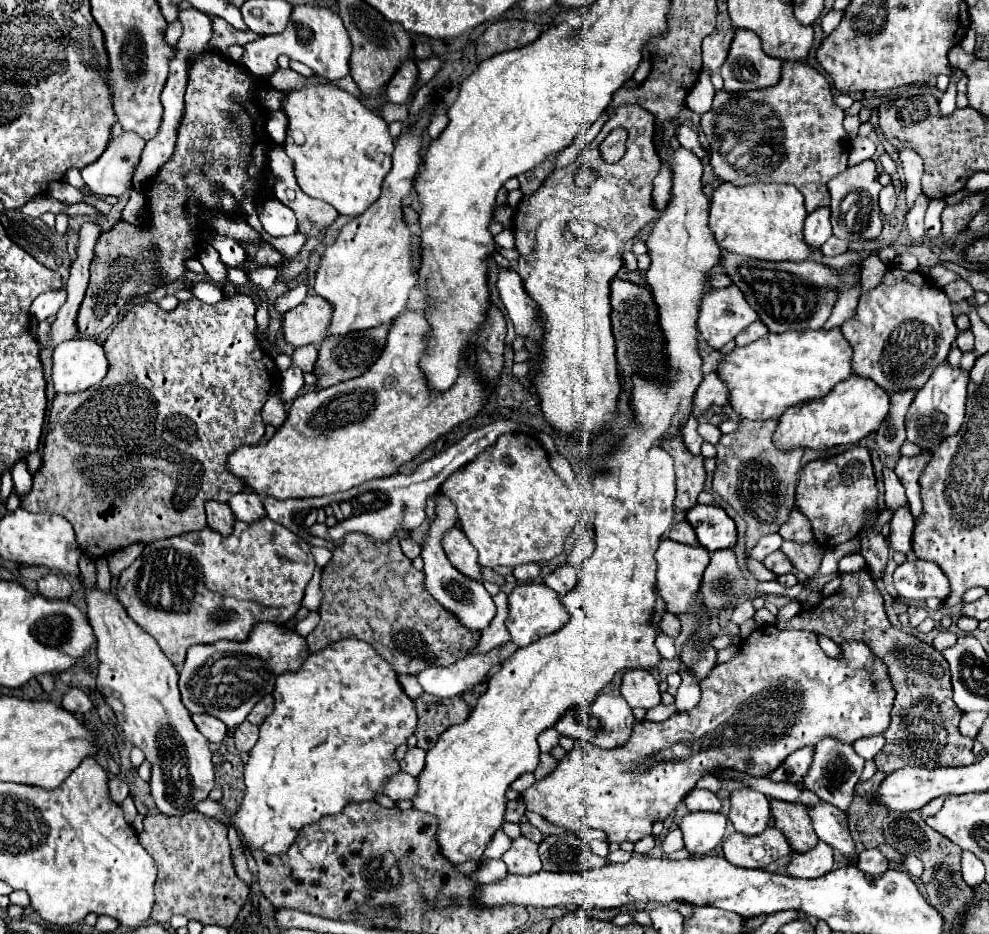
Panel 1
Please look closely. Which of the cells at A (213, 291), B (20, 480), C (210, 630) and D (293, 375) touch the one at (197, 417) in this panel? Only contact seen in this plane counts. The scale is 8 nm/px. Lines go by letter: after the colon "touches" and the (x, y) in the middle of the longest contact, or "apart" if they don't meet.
A: touches (209, 303)
B: touches (30, 488)
C: touches (176, 535)
D: touches (280, 382)

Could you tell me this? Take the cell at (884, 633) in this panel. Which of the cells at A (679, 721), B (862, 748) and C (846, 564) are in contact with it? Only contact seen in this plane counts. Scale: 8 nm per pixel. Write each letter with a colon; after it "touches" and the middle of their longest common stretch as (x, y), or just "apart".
A: touches (888, 673)
B: touches (882, 746)
C: touches (853, 571)

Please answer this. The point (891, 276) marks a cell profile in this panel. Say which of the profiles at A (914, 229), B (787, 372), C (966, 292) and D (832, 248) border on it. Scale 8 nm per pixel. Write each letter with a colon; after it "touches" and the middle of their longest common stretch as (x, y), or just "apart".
A: apart
B: touches (852, 347)
C: touches (947, 295)
D: apart

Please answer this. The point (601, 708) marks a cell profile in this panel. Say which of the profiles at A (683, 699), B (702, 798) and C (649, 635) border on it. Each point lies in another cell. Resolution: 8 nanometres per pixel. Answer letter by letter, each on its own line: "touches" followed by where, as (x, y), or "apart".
A: apart
B: apart
C: touches (577, 706)

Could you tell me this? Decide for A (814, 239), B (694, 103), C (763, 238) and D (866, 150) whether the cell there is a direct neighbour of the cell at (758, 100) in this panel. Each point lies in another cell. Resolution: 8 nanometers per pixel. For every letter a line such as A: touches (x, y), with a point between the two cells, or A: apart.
A: touches (818, 207)
B: touches (711, 105)
C: touches (771, 183)
D: touches (847, 153)

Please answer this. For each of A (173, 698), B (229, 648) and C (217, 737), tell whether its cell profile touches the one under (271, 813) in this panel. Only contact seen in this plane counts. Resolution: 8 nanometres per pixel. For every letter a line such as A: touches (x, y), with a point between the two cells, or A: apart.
A: touches (199, 801)
B: touches (289, 671)
C: apart

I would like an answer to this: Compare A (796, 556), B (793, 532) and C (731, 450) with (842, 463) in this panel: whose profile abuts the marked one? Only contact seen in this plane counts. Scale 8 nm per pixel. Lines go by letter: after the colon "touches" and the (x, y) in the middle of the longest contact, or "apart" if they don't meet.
A: touches (819, 545)
B: touches (808, 521)
C: touches (796, 487)

